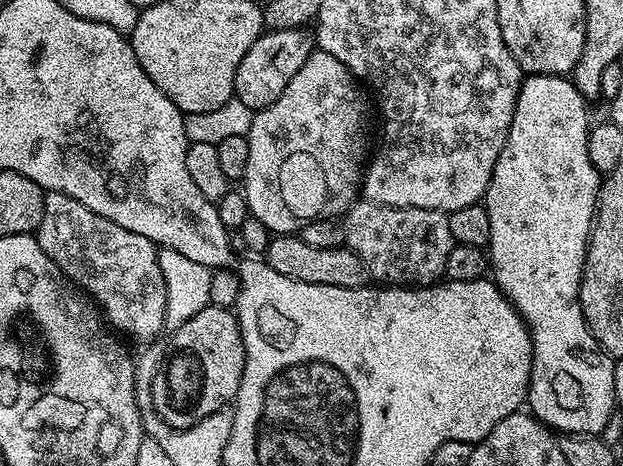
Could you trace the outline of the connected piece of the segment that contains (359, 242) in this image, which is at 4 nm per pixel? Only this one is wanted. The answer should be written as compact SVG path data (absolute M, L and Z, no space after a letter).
M357 200L343 215L342 225L344 241L348 249L360 257L369 275L373 279L377 278L375 279L377 283L388 286L419 288L439 283L446 268L446 256L450 256L450 248L454 245L450 236L448 214L442 210L394 208L393 206L379 206L378 203L367 200Z

